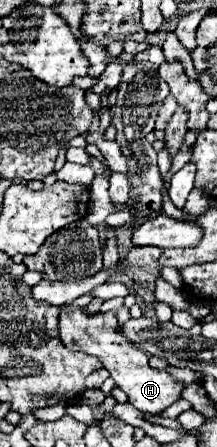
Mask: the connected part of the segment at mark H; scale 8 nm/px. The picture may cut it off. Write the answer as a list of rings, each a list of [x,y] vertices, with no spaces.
[[[60,306],[60,322],[58,322],[58,332],[60,340],[66,348],[74,352],[86,352],[92,356],[98,356],[100,362],[104,362],[104,368],[110,372],[114,378],[116,386],[122,388],[128,396],[128,402],[138,408],[140,412],[146,414],[158,414],[170,404],[174,404],[180,398],[182,386],[166,372],[166,370],[156,370],[148,364],[148,354],[142,352],[136,344],[130,344],[118,328],[130,318],[126,308],[112,310],[112,312],[96,312],[90,314],[86,308],[66,308]]]

